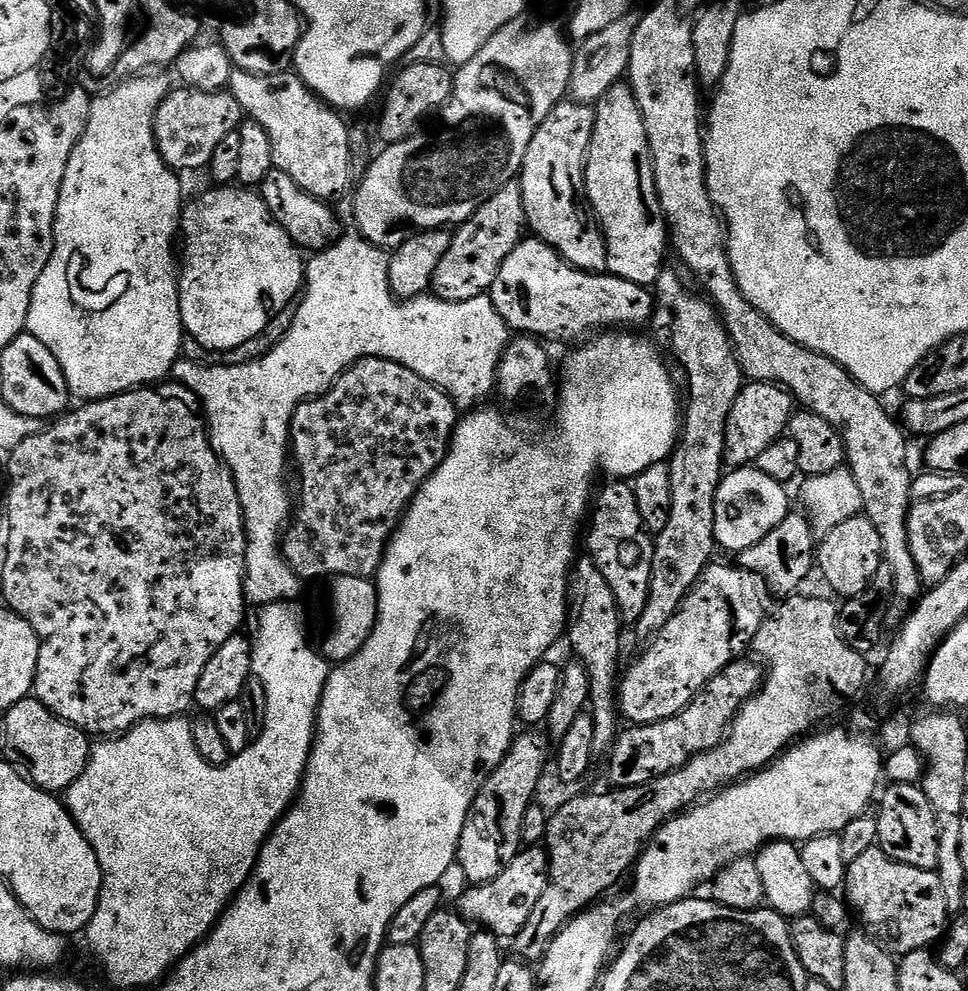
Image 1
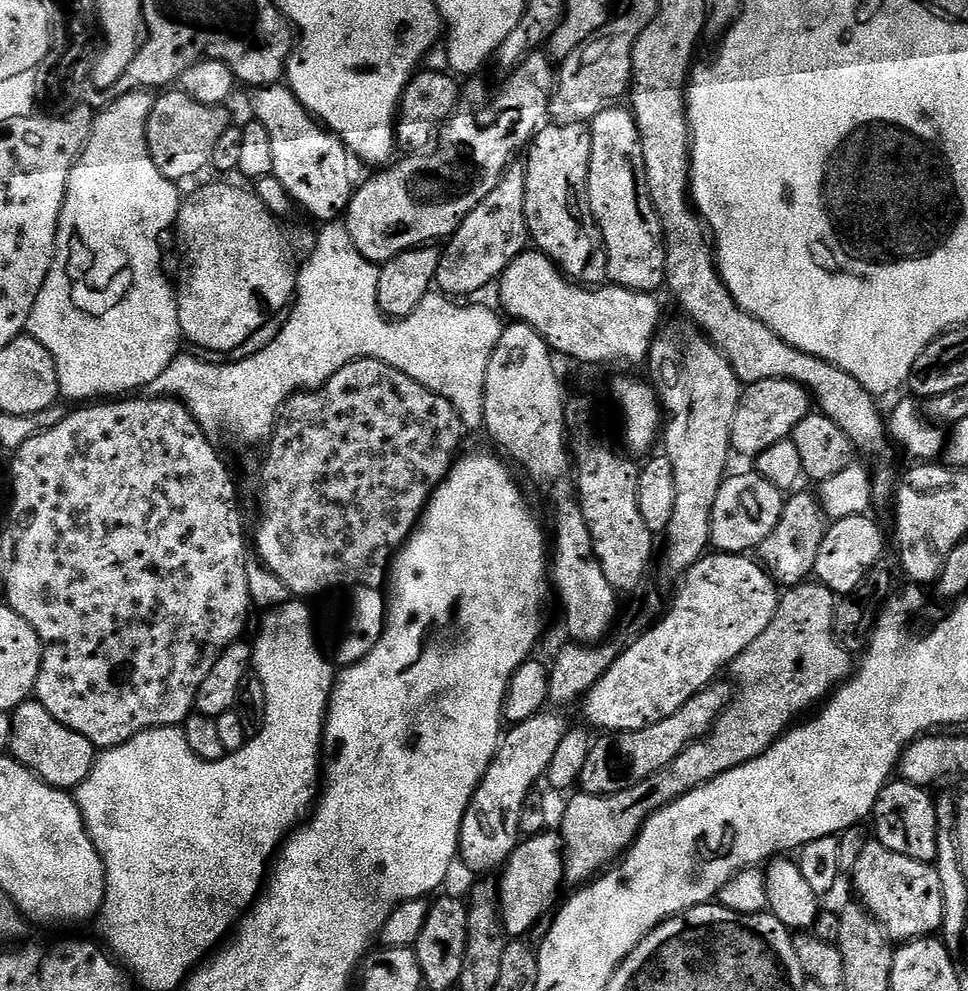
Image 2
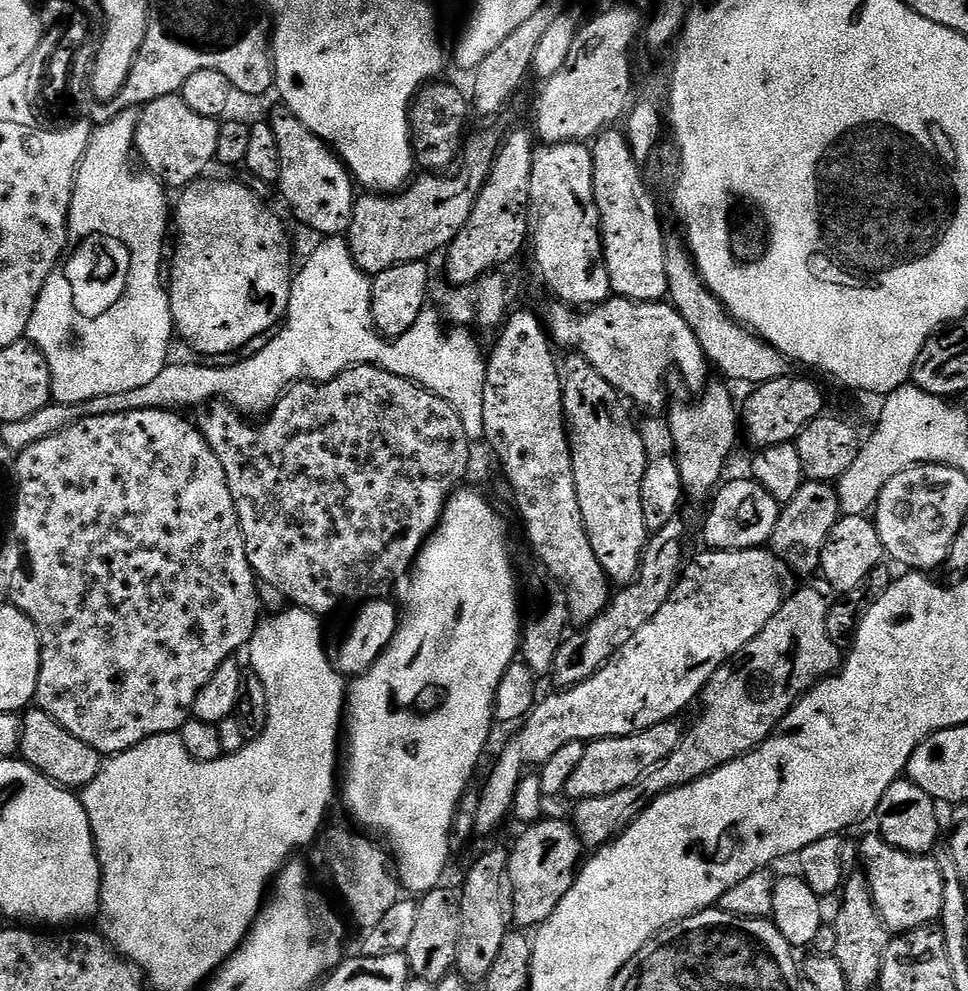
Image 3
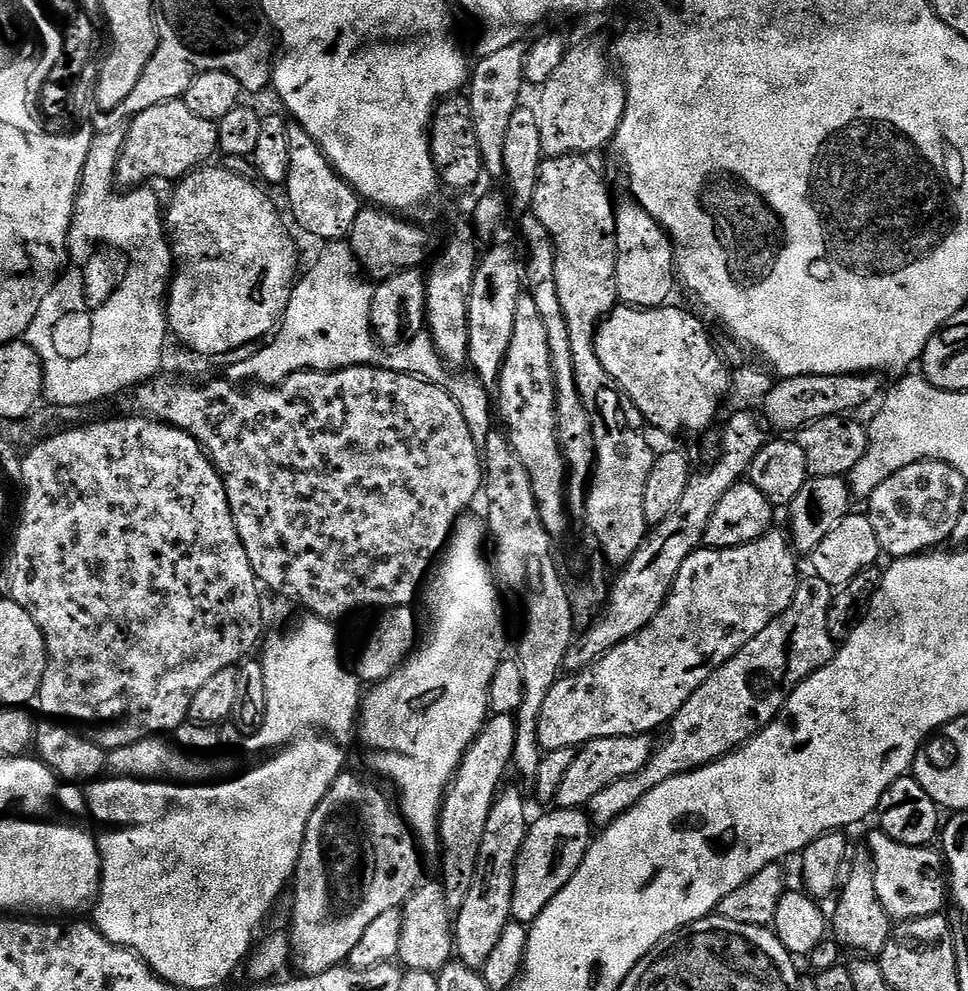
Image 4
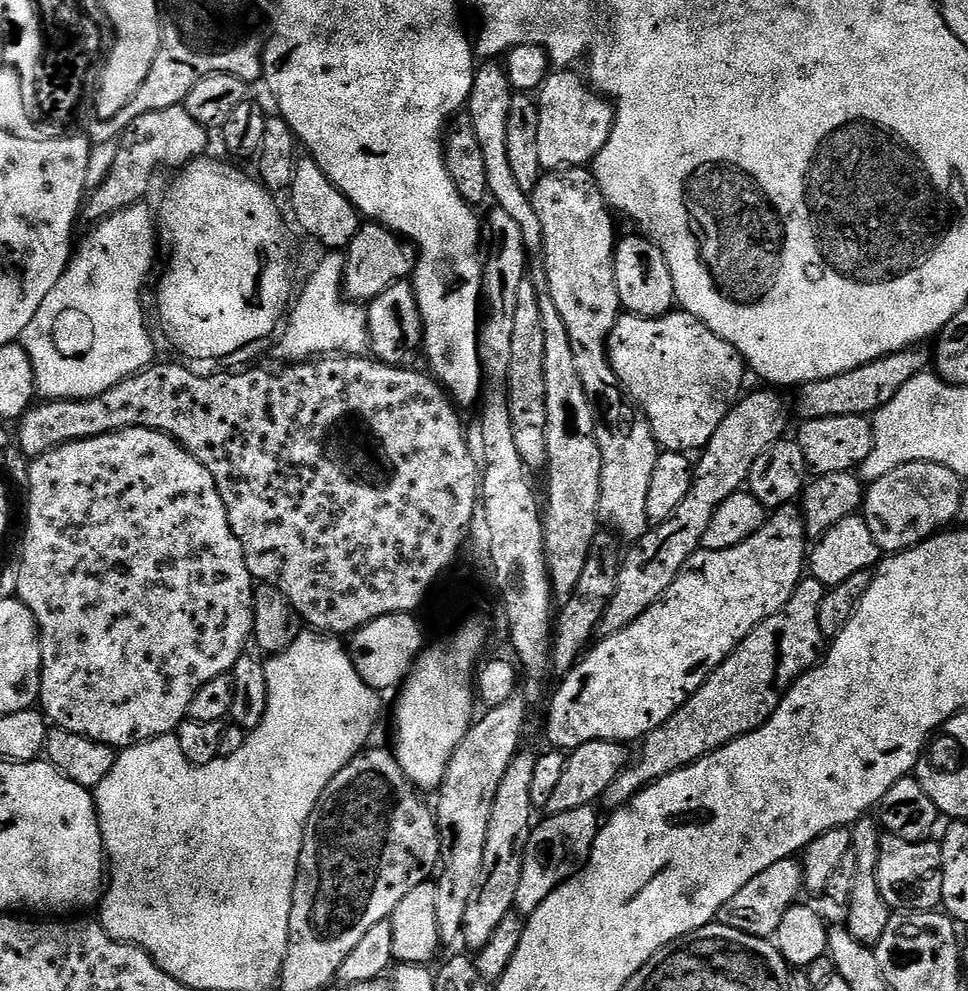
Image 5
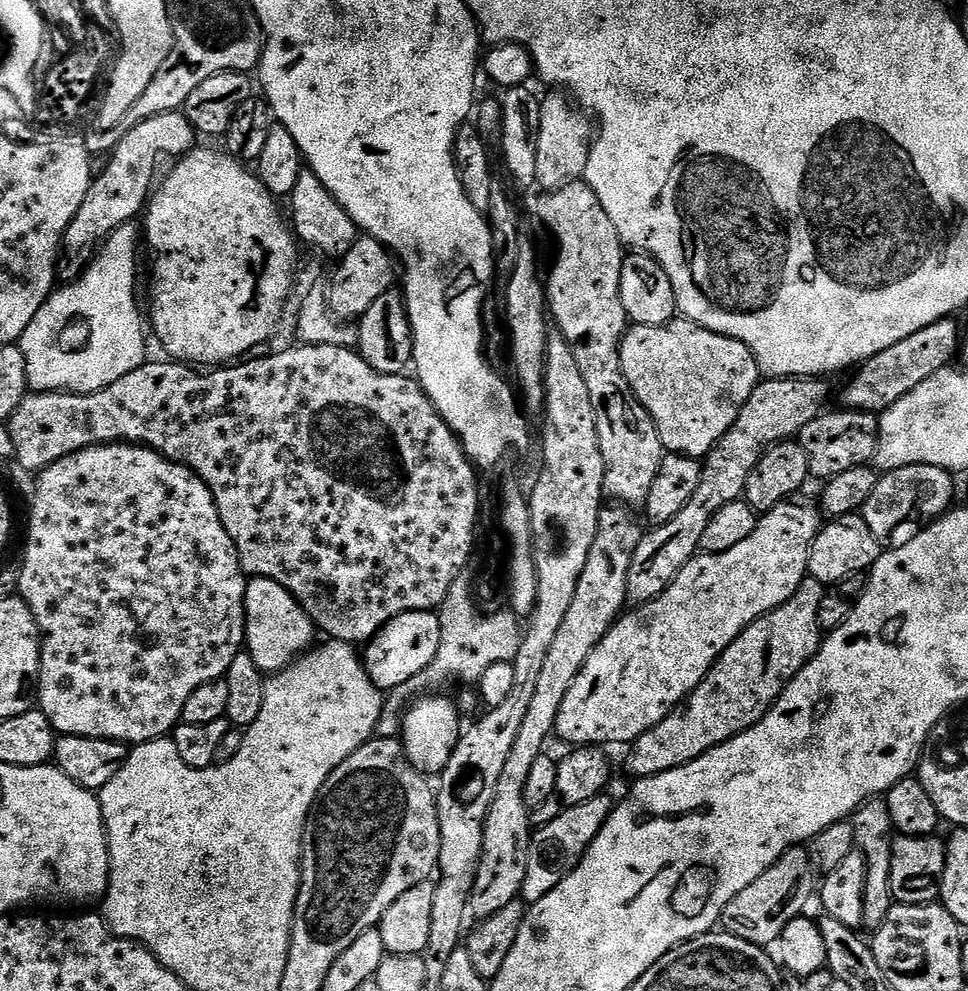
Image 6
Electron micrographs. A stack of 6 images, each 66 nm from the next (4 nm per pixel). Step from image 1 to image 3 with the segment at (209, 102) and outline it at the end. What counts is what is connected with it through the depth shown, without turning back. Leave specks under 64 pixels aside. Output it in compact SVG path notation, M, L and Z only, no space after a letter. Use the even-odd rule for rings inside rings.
M183 95L164 96L139 109L134 152L139 163L157 180L169 189L183 190L193 180L201 179L207 173L204 171L214 164L220 125L217 117L192 110Z

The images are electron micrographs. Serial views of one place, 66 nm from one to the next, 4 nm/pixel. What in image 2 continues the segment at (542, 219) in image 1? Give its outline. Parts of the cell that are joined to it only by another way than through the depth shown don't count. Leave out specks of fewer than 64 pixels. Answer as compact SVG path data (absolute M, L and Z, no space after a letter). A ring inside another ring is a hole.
M549 123L532 137L527 149L526 222L531 243L573 282L601 285L608 274L608 255L588 197L592 130L587 123Z

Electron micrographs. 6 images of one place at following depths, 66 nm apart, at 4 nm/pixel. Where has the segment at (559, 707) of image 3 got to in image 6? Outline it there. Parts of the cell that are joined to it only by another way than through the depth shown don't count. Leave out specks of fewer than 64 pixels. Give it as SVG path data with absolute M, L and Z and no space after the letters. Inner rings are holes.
M800 499L785 500L784 503L763 513L756 521L754 534L750 534L750 538L738 542L738 546L733 546L731 550L693 556L691 562L673 578L668 589L662 594L658 594L658 598L625 611L620 619L612 625L612 629L606 634L606 638L602 638L602 642L598 642L598 646L592 651L590 658L586 658L586 666L582 666L578 678L574 678L574 684L570 686L566 698L562 701L562 708L558 710L555 735L557 737L561 736L568 743L568 746L631 745L633 740L638 739L642 734L646 734L646 730L650 730L650 726L658 726L658 722L662 722L662 718L666 718L670 714L670 710L674 710L674 706L681 704L684 697L691 694L698 686L698 682L702 682L702 678L706 678L710 666L714 666L714 662L726 650L726 646L730 646L730 642L734 642L734 638L738 638L738 634L742 634L742 630L746 630L746 626L750 626L758 618L762 618L768 612L772 612L778 606L786 603L797 592L800 583L808 575L810 546L822 527L822 514L817 505L813 501L811 504L808 500Z

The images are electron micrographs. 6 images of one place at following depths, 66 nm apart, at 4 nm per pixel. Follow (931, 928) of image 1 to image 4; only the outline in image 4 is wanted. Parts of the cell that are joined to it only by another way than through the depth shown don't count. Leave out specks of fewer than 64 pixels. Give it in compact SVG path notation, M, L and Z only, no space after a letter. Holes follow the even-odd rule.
M873 830L868 836L866 847L876 869L874 870L874 887L878 890L878 898L882 906L888 911L888 915L893 921L903 922L914 918L926 918L935 916L941 911L940 908L946 904L946 861L939 851L935 852L935 847L906 846L902 842L894 842L886 833Z

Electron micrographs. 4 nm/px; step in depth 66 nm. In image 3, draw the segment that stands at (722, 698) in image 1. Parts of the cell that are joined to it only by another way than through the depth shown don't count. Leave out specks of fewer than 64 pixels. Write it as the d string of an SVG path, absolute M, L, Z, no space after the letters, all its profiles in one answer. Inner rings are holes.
M673 718L629 736L611 736L591 741L585 747L578 770L574 770L570 782L566 782L563 795L569 796L572 802L579 802L585 798L602 798L606 794L614 794L638 782L647 772L663 764L666 758L670 758L674 750L678 750L686 731L685 725L680 725L680 722L679 719Z

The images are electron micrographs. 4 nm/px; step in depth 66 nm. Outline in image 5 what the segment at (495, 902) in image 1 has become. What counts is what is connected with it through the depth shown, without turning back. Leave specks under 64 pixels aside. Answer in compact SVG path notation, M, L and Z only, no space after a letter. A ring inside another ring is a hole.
M592 806L570 810L566 814L548 816L541 824L539 821L533 827L528 849L524 852L522 882L518 882L515 911L521 916L531 916L534 910L538 910L538 906L542 906L542 902L546 902L546 898L550 898L550 894L554 894L554 890L558 890L558 886L576 875L578 865L587 860L602 827L602 816L596 810Z

